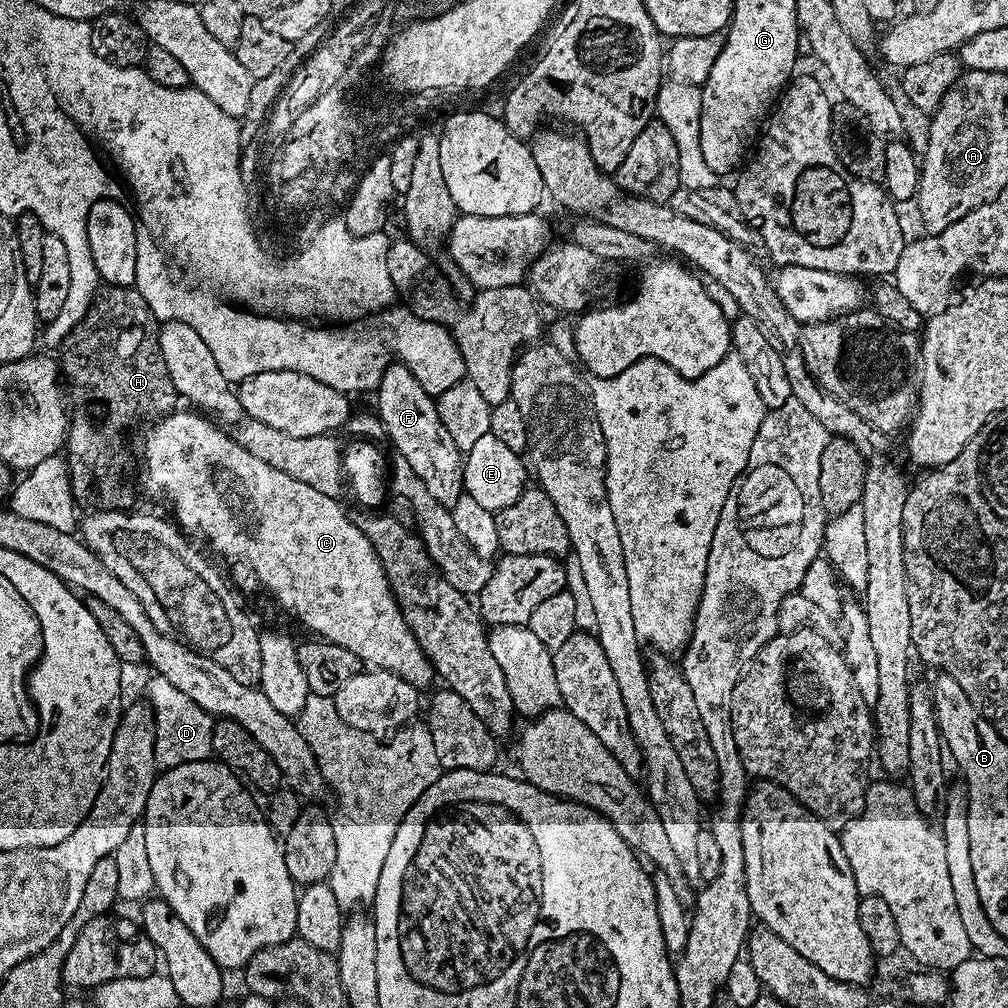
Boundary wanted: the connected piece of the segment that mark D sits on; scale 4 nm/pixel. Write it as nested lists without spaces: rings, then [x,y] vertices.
[[[153,675],[148,684],[146,703],[152,709],[152,720],[156,724],[156,741],[154,742],[154,758],[157,769],[177,768],[186,762],[207,760],[212,756],[213,717],[208,715],[198,702],[186,698],[182,690],[170,686],[166,678]]]

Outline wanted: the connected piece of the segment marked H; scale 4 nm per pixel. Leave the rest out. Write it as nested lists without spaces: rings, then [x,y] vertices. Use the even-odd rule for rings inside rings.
[[[101,286],[92,308],[104,308],[104,312],[93,311],[78,322],[59,349],[58,363],[67,379],[81,380],[85,390],[108,408],[102,424],[96,426],[86,416],[69,419],[66,467],[77,501],[85,500],[92,510],[128,510],[133,504],[132,488],[123,476],[130,462],[125,432],[138,422],[154,422],[171,413],[177,407],[178,393],[162,358],[158,321],[136,287]]]

